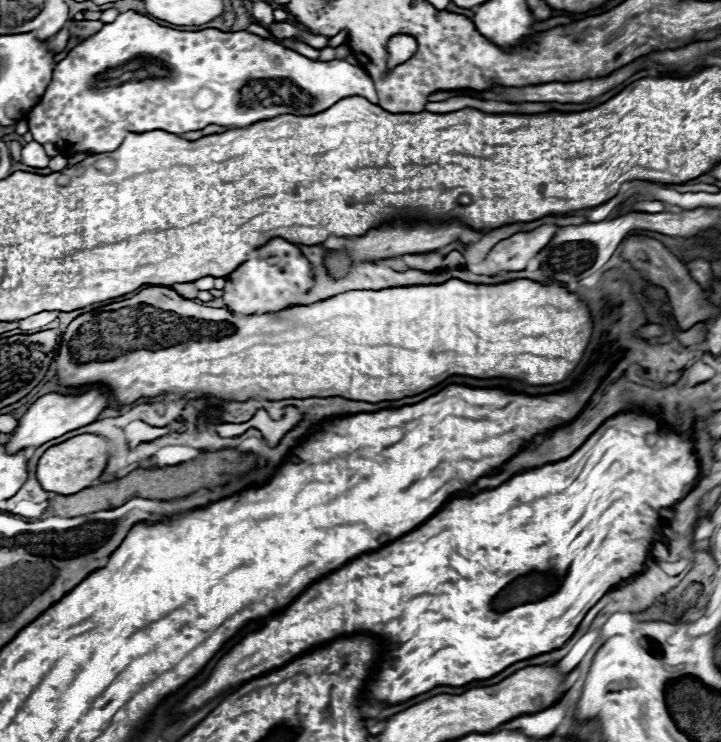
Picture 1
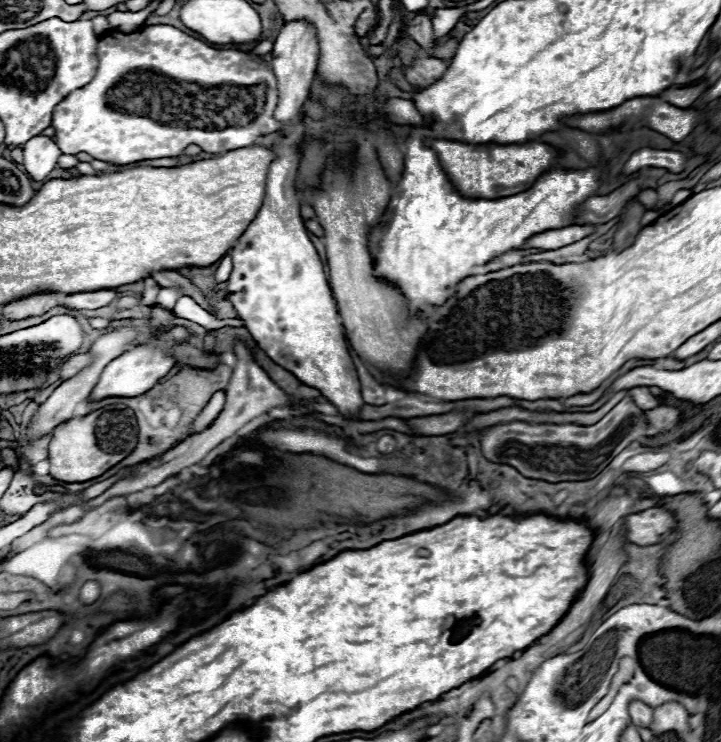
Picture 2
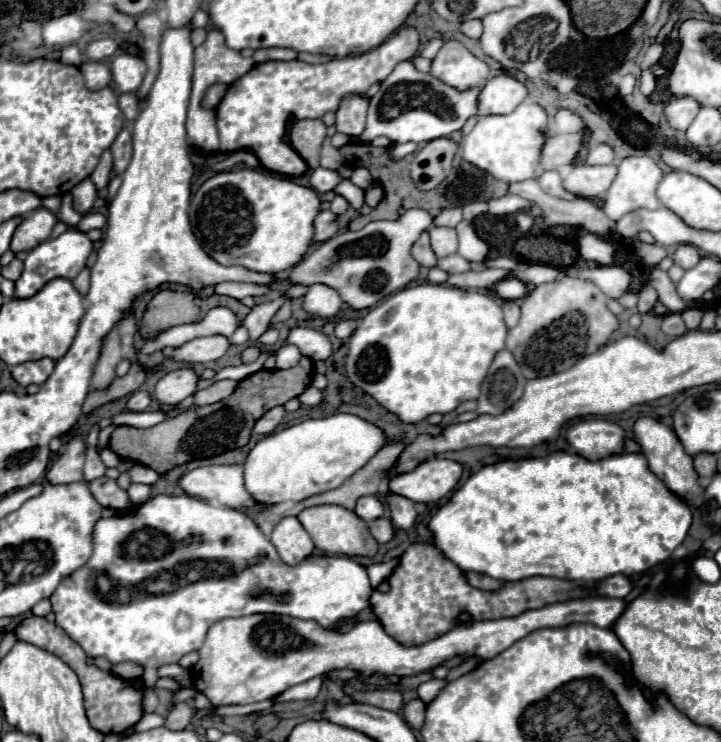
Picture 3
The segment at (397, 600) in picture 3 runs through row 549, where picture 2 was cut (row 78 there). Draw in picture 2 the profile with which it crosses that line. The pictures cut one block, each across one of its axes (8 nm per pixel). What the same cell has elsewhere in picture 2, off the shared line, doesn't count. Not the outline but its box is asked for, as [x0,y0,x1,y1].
[406,58,446,88]

